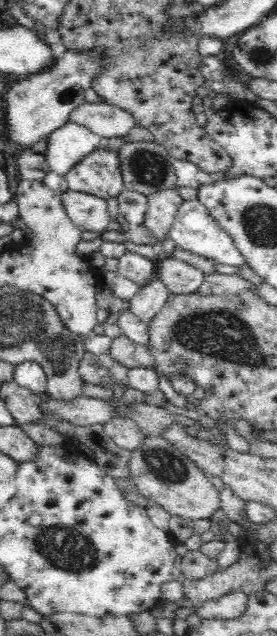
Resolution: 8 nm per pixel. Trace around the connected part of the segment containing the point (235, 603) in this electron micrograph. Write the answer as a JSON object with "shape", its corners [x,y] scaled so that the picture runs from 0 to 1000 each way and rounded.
{"shape":[[[838,928],[794,943],[722,950],[722,959],[708,965],[736,975],[845,975],[895,959],[895,940],[903,937],[888,937],[874,928]]]}

